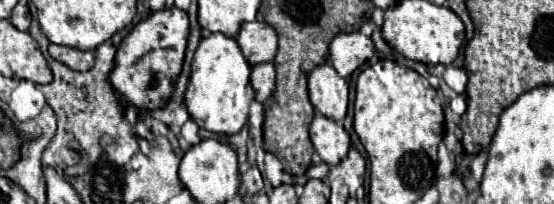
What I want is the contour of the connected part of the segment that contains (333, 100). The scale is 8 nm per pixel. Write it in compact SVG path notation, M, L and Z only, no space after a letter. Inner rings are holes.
M331 63L317 65L309 73L309 99L321 115L341 123L347 113L349 85Z

